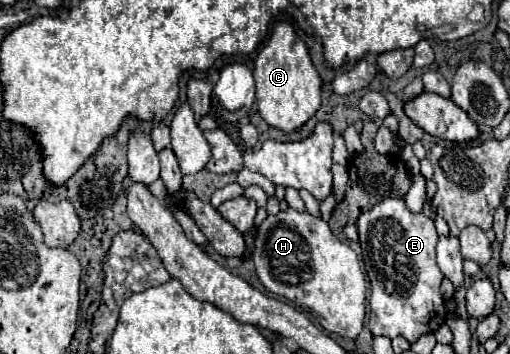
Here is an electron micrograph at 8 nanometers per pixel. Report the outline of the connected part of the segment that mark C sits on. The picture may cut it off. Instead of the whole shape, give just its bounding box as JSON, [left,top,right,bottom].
[253,23,321,133]

